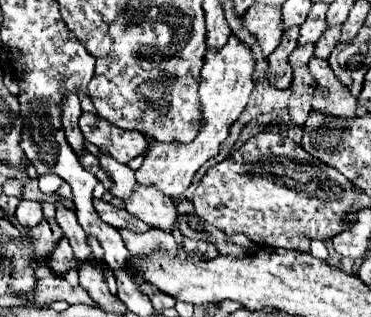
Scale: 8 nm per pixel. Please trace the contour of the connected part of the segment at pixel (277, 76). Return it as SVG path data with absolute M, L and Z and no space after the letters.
M288 28L282 36L280 46L268 56L268 80L272 86L276 88L290 88L292 84L292 68L288 62L288 56L292 54L292 50L298 46L298 36L300 36L300 28Z

